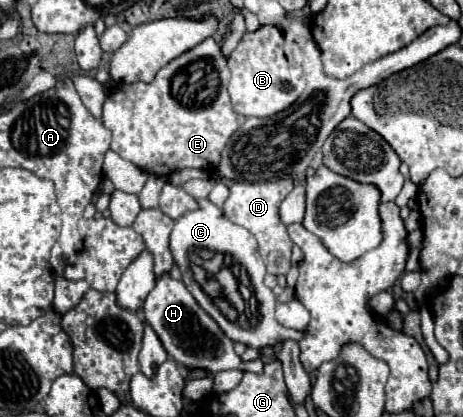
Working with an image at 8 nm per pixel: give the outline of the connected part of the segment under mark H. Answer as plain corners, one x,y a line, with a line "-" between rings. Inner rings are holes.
163,273
155,287
149,291
143,303
145,321
159,335
165,351
183,367
207,367
207,371
217,373
225,369
241,369
251,373
263,373
263,361
243,361
233,351
231,339
219,331
217,323
195,303
193,295
183,287
183,281
171,279
169,273

